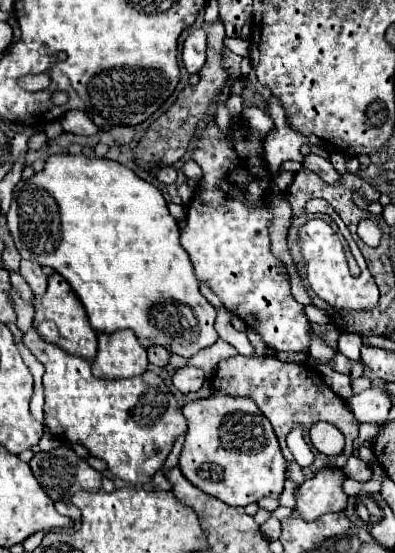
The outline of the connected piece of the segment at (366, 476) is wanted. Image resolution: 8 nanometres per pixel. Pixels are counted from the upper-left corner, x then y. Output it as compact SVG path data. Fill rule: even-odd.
M355 454L347 460L347 464L345 464L343 470L345 470L347 476L353 478L353 480L359 480L359 482L371 480L371 468L369 468L369 464L363 462L363 460L361 460L359 456L355 456Z

